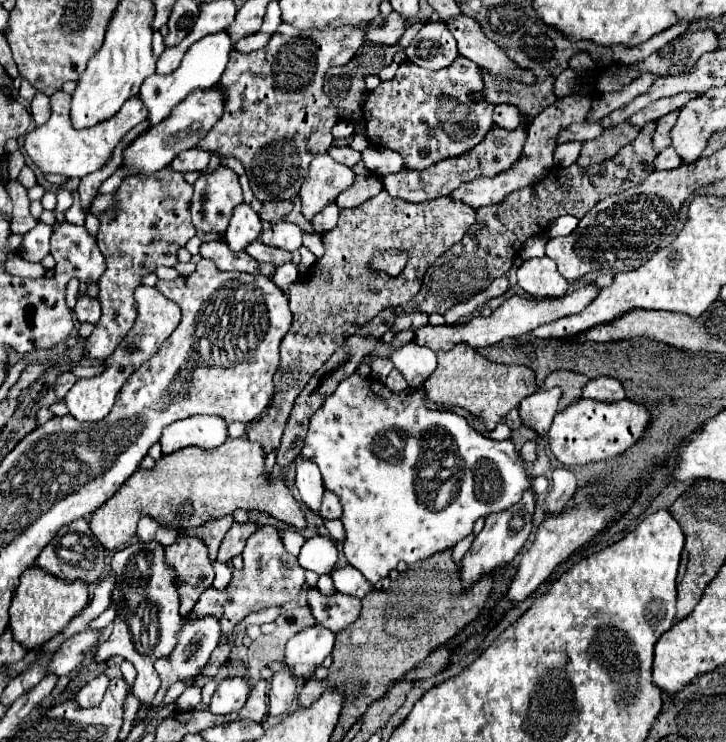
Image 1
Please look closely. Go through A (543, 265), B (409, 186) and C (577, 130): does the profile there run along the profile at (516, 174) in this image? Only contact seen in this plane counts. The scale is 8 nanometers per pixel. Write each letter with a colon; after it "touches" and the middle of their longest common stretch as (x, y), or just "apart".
A: apart
B: touches (501, 169)
C: touches (567, 127)

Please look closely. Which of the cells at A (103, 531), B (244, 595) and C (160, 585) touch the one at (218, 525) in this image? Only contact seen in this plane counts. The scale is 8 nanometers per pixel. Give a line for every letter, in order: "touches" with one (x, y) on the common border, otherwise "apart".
A: touches (208, 520)
B: apart
C: apart

